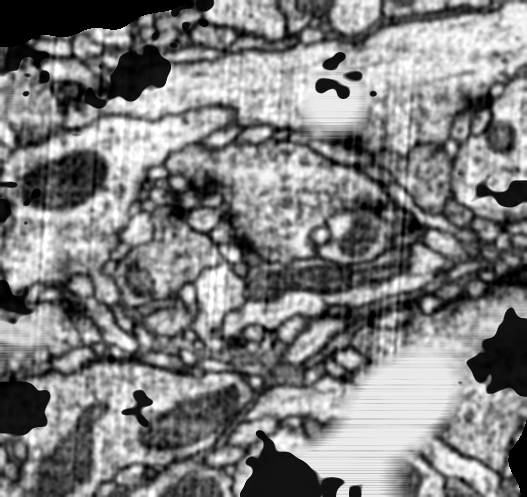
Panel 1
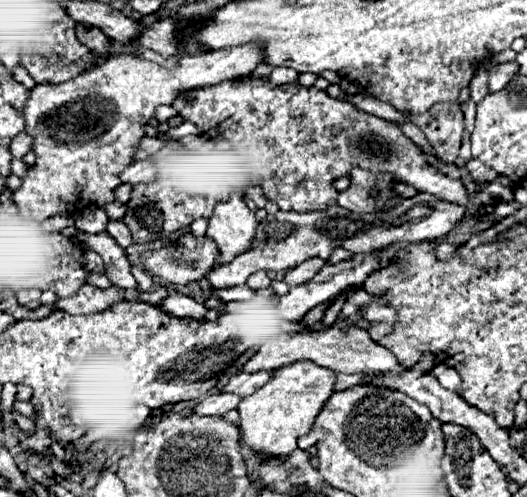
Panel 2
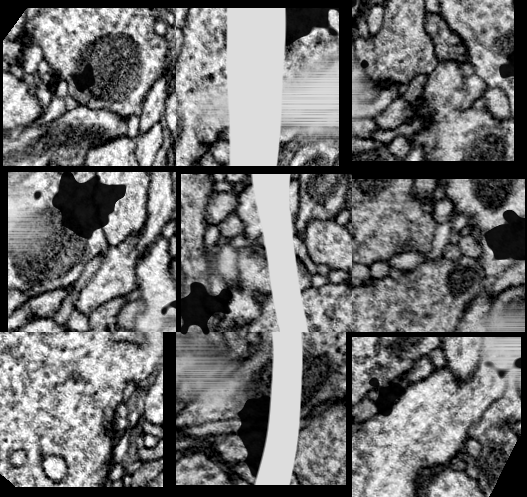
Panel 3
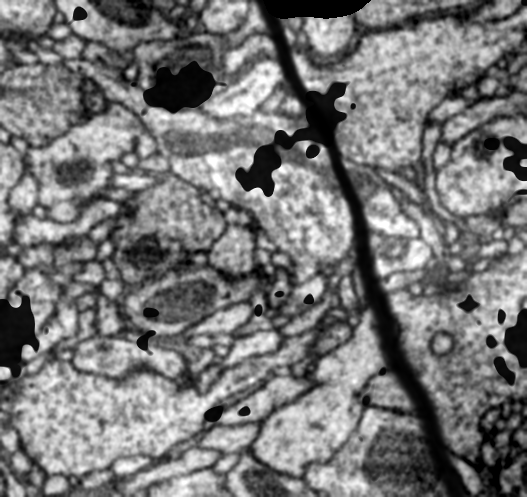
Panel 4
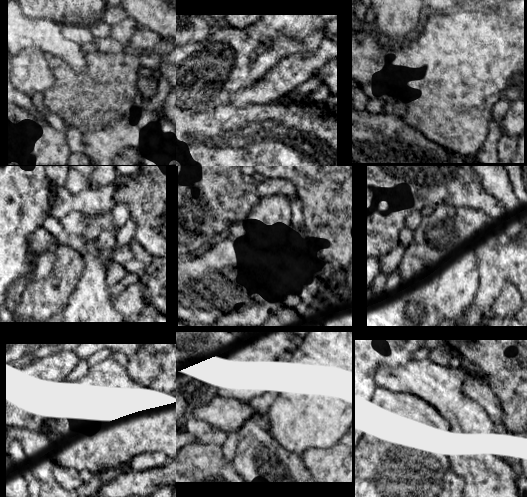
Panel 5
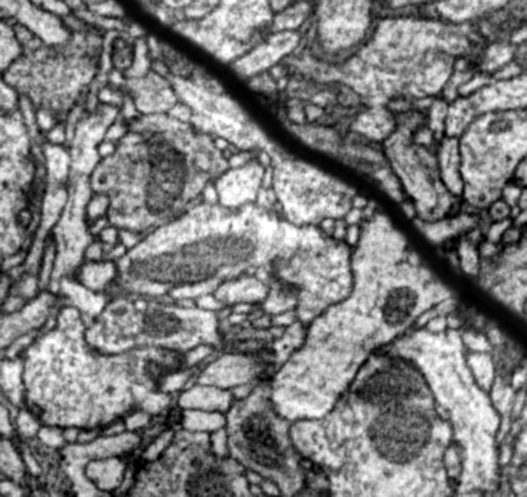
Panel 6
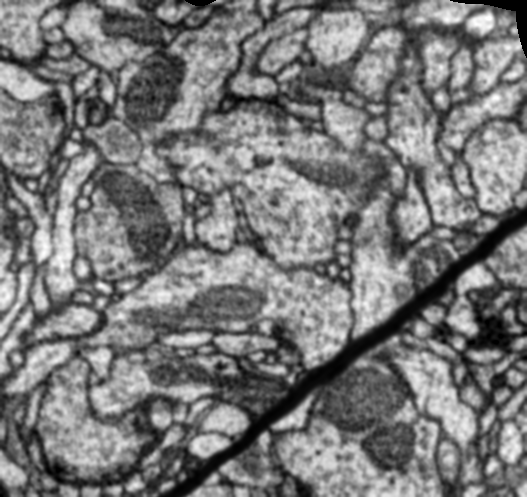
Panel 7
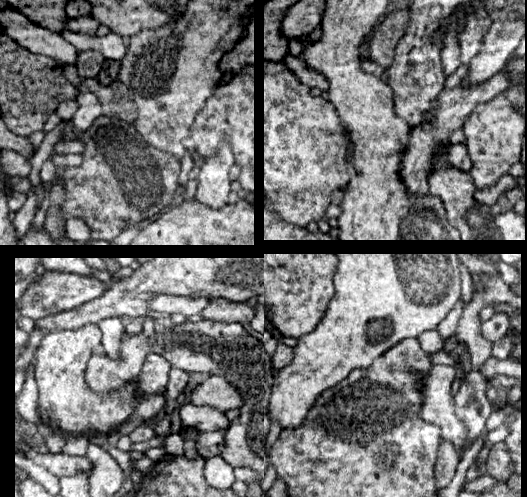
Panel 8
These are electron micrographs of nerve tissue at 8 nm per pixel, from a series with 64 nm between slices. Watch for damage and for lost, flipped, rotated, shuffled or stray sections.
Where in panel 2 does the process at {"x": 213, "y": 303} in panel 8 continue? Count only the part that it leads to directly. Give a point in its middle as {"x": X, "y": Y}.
{"x": 258, "y": 280}

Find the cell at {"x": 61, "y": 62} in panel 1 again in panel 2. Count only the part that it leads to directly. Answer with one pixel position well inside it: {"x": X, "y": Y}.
{"x": 120, "y": 28}

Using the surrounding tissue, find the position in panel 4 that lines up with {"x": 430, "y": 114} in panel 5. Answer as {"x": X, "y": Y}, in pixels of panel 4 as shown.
{"x": 364, "y": 137}

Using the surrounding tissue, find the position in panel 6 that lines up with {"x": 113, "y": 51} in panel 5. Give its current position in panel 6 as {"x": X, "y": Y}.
{"x": 80, "y": 16}

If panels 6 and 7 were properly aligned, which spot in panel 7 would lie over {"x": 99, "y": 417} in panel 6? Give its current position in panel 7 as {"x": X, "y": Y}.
{"x": 116, "y": 475}

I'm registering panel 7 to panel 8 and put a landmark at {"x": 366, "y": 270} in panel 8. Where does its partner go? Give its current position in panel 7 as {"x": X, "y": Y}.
{"x": 383, "y": 292}

